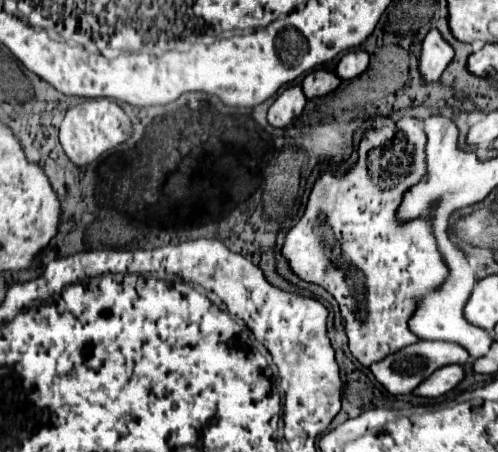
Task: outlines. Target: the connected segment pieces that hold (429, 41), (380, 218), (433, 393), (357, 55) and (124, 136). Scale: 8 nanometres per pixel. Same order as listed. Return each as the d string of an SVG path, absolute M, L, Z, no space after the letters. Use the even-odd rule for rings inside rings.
M436 28L430 30L422 42L422 54L418 60L418 72L420 72L422 80L426 84L438 82L444 68L452 60L452 56L454 56L452 46L442 40L442 36Z
M402 116L398 122L380 120L374 124L378 128L366 132L358 148L358 164L348 174L320 174L312 188L304 216L286 234L282 248L292 272L306 282L320 284L336 298L336 302L340 302L350 352L364 366L370 366L372 362L378 362L384 356L418 342L418 338L408 330L408 318L414 312L414 304L424 292L440 286L448 276L448 268L444 266L436 248L430 222L412 220L408 224L398 224L396 220L400 194L408 190L408 186L416 184L416 180L420 180L424 174L424 130L412 116ZM348 274L354 274L352 282Z
M444 366L444 368L438 368L438 372L428 376L424 382L420 382L412 394L424 396L424 398L436 398L450 392L462 378L464 378L462 366Z
M352 50L346 56L342 56L342 60L336 66L336 76L346 82L352 78L358 78L360 74L364 74L364 70L368 68L368 54L362 50Z
M108 98L88 100L70 108L60 124L60 144L76 168L84 168L96 158L102 158L106 152L124 144L132 136L132 122L126 112Z

